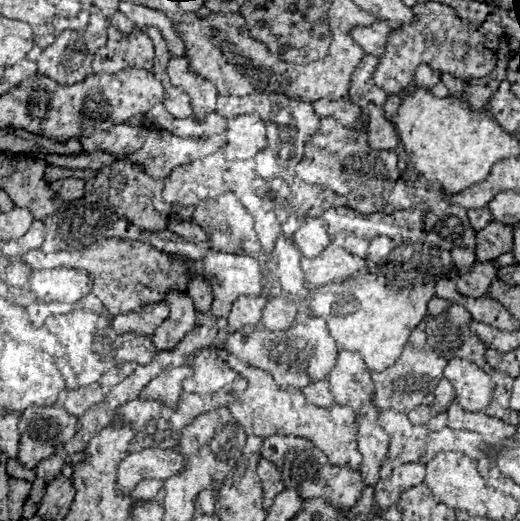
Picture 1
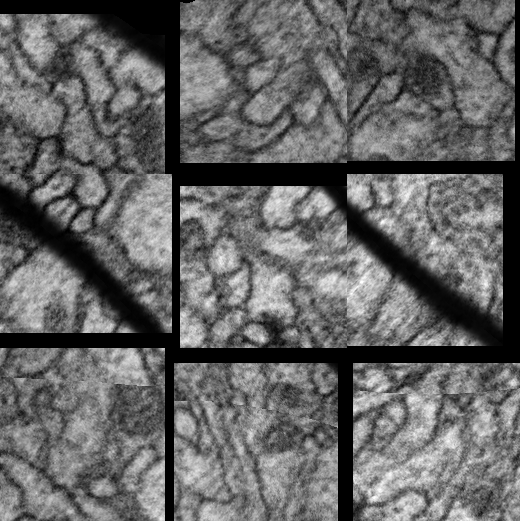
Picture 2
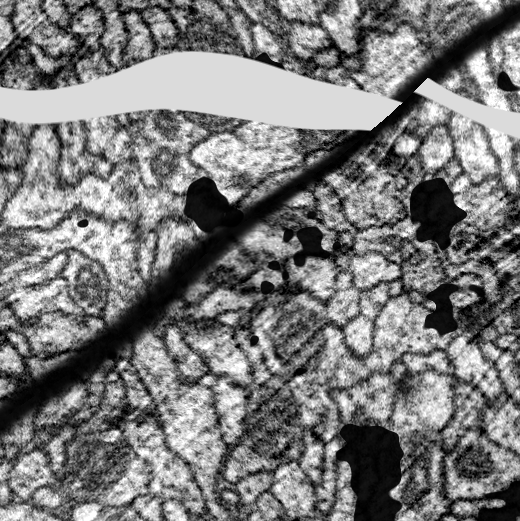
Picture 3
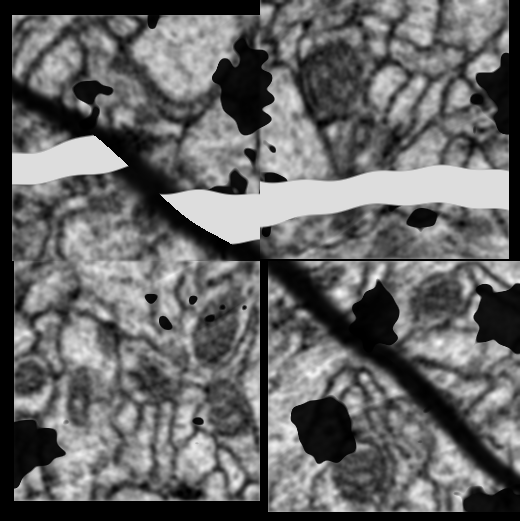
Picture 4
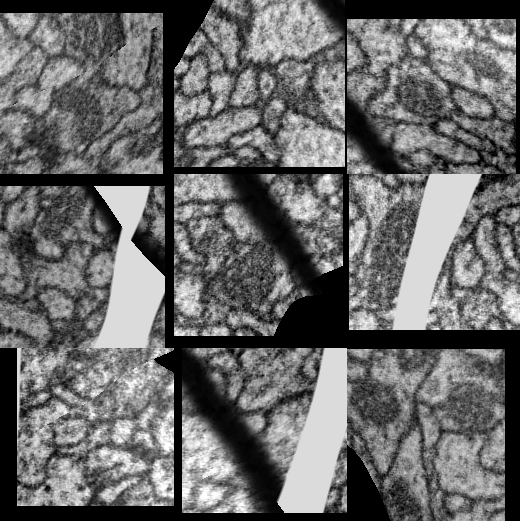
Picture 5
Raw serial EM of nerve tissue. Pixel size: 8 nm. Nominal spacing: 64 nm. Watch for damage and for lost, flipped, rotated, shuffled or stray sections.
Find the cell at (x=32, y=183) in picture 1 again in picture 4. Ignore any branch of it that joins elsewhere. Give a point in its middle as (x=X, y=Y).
(x=198, y=459)

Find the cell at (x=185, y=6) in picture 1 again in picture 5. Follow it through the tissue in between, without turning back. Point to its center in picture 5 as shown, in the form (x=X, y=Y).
(x=122, y=431)

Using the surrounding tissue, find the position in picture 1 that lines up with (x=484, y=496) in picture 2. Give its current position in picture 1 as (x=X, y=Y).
(x=49, y=422)

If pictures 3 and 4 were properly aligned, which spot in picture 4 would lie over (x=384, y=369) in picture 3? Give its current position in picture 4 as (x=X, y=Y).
(x=136, y=333)

